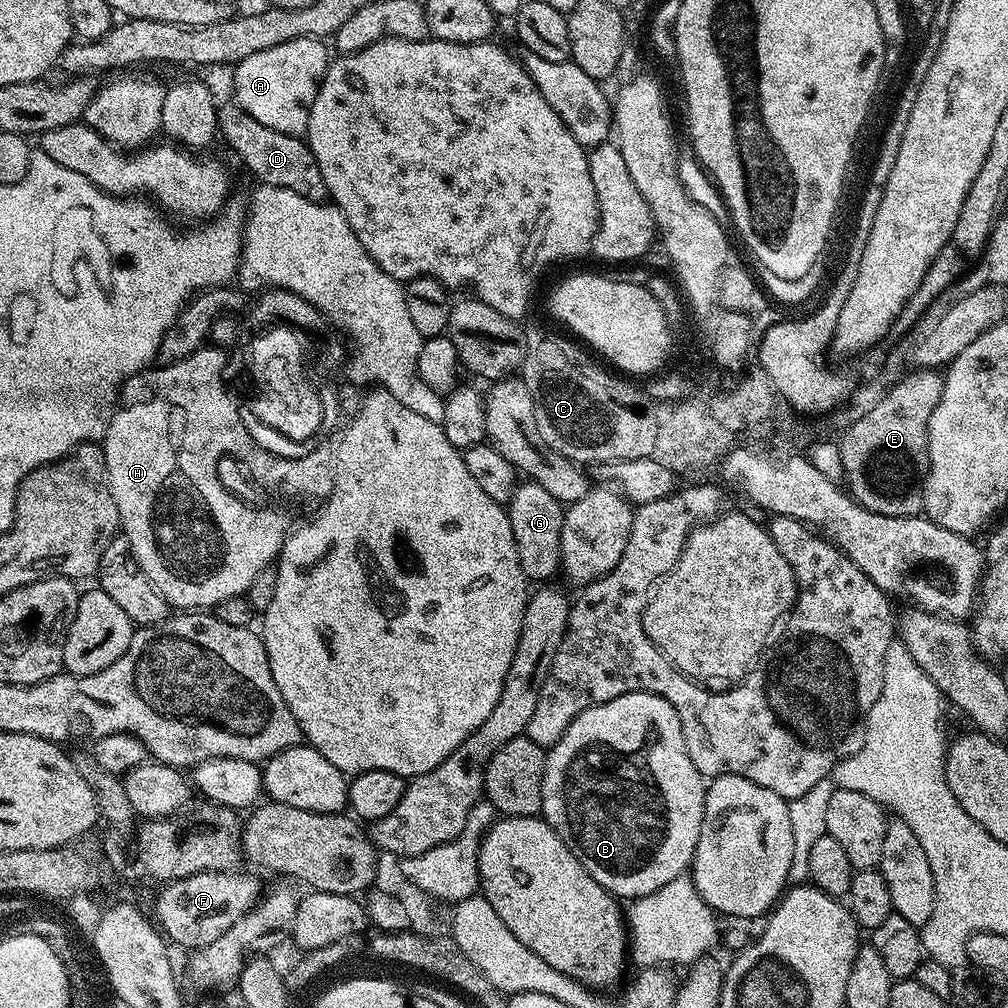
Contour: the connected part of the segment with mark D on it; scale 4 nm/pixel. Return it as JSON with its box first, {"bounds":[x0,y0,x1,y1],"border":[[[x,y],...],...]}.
{"bounds":[216,102,326,201],"border":[[[235,102],[221,103],[216,113],[216,127],[219,135],[224,136],[232,152],[253,172],[261,184],[282,186],[286,190],[294,190],[294,194],[302,194],[311,200],[323,201],[326,193],[322,170],[318,170],[318,162],[301,137],[282,134],[278,130],[270,130],[262,126],[262,122],[250,118],[246,110],[242,110]]]}

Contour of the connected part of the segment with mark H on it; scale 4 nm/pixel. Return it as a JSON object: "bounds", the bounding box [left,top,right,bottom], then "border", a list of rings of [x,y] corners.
{"bounds":[102,346,334,610],"border":[[[203,346],[190,354],[189,357],[165,363],[163,366],[159,366],[160,368],[149,367],[143,372],[137,372],[129,380],[125,380],[122,389],[124,408],[117,407],[113,411],[111,418],[108,419],[108,429],[102,441],[104,471],[108,474],[108,489],[114,498],[114,506],[118,506],[122,536],[128,539],[127,547],[134,554],[134,558],[138,562],[139,568],[146,574],[146,578],[156,588],[156,592],[162,594],[164,601],[176,610],[212,610],[215,609],[218,602],[222,602],[222,598],[245,595],[250,582],[254,582],[257,574],[263,568],[269,567],[280,554],[282,537],[285,532],[279,514],[271,512],[268,508],[251,508],[253,505],[249,501],[227,492],[216,473],[216,463],[220,458],[233,456],[244,465],[248,475],[261,489],[264,487],[266,491],[273,492],[276,496],[320,496],[319,498],[324,498],[334,486],[334,452],[331,447],[327,448],[326,445],[317,443],[310,450],[310,454],[306,454],[302,458],[282,458],[270,454],[270,450],[262,450],[262,446],[258,446],[258,442],[254,442],[254,438],[250,438],[246,426],[242,426],[238,404],[232,401],[231,394],[224,389],[224,367],[228,364],[228,360],[224,356],[227,356],[225,349]]]}

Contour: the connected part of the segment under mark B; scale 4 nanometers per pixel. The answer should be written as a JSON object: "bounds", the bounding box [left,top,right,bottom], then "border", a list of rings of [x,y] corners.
{"bounds":[540,692,706,898],"border":[[[631,692],[625,696],[614,698],[605,704],[594,704],[591,708],[578,714],[574,722],[562,734],[557,744],[547,749],[544,762],[544,781],[542,782],[542,806],[540,811],[543,819],[566,842],[566,846],[582,862],[586,874],[598,882],[606,891],[617,898],[639,898],[646,894],[654,894],[666,882],[685,875],[689,871],[692,855],[696,852],[698,838],[702,830],[702,818],[704,817],[704,793],[706,791],[705,777],[690,762],[690,754],[686,750],[686,742],[682,738],[682,722],[678,722],[678,714],[674,714],[674,706],[666,702],[666,698],[646,694],[645,692]]]}

